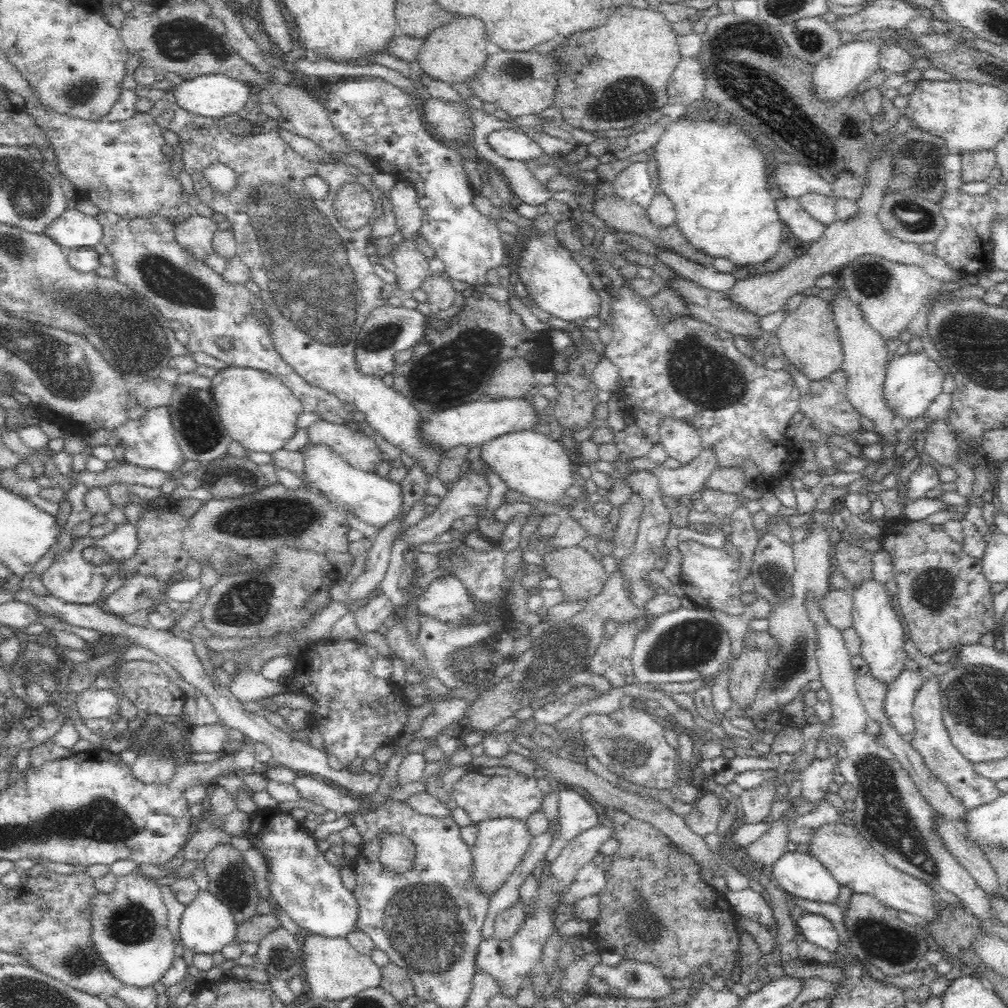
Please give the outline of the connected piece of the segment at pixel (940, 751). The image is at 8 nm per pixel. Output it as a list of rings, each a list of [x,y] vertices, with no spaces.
[[[928,674],[929,680],[922,686],[913,703],[913,718],[916,724],[915,739],[910,743],[922,756],[926,767],[967,809],[992,802],[1001,795],[995,787],[995,781],[984,778],[975,772],[974,763],[967,760],[952,744],[943,720],[940,684],[934,675]]]

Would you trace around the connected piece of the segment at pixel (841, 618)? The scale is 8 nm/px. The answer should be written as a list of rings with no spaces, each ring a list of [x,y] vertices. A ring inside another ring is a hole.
[[[851,589],[831,590],[821,601],[828,622],[839,631],[853,626],[853,600]]]

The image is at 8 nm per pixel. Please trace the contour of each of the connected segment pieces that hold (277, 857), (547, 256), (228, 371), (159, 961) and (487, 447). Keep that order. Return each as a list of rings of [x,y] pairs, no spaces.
[[[278,806],[258,808],[251,816],[253,820],[250,826],[250,838],[260,852],[270,860],[267,878],[275,904],[278,904],[282,910],[286,910],[300,928],[315,935],[326,938],[346,938],[350,932],[356,930],[358,899],[354,891],[342,883],[341,868],[326,860],[324,852],[316,848],[315,838],[310,838],[312,834],[308,834],[309,831],[304,828],[302,822],[296,822],[290,812],[282,811]]]
[[[553,232],[544,234],[542,238],[526,240],[526,248],[520,258],[520,277],[515,280],[519,283],[524,280],[524,288],[537,303],[537,308],[548,312],[552,317],[561,318],[571,323],[582,321],[598,315],[602,298],[590,282],[590,275],[576,264],[570,250],[556,239]]]
[[[227,367],[211,378],[211,395],[222,423],[234,441],[246,449],[274,452],[296,434],[302,403],[277,376],[255,368]]]
[[[136,872],[117,876],[111,892],[95,890],[85,912],[88,912],[93,949],[114,979],[136,988],[159,982],[175,956],[169,912],[162,898],[162,889],[152,877]]]
[[[532,430],[509,432],[490,440],[490,442],[484,442],[480,459],[482,462],[489,464],[506,481],[508,488],[514,489],[530,498],[554,503],[564,500],[576,491],[574,474],[577,460],[572,457],[572,454],[564,447],[562,442],[538,432]]]

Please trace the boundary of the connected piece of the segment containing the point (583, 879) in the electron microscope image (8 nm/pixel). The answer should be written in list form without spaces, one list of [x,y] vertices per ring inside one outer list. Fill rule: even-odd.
[[[591,862],[578,870],[569,884],[564,900],[570,904],[588,896],[598,896],[606,888],[605,871],[596,868]]]

